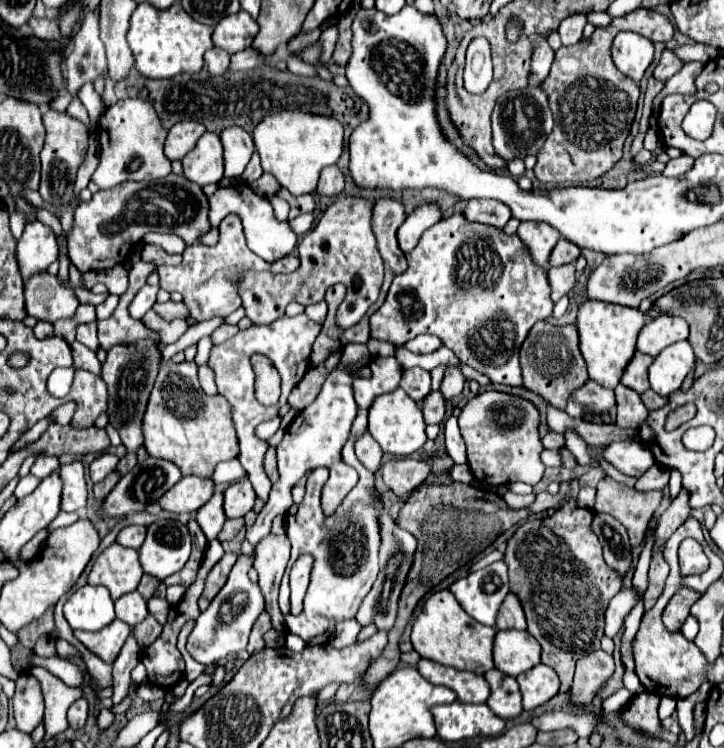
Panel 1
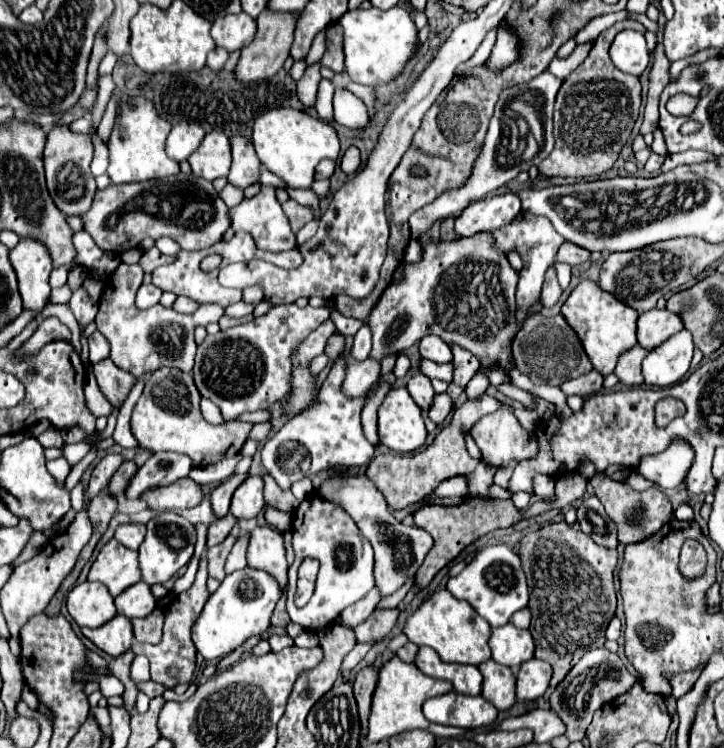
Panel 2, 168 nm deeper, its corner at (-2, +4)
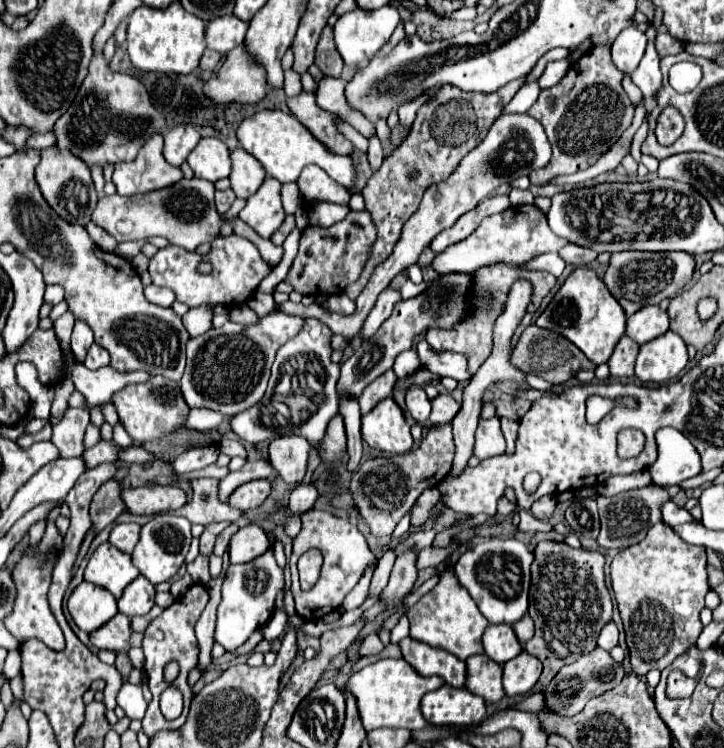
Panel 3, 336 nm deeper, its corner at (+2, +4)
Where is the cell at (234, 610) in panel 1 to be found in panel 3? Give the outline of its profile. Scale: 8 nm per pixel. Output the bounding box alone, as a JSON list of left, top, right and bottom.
[214,549,284,653]

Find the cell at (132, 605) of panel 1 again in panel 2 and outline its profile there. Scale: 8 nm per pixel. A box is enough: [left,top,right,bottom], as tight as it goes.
[116,581,156,619]

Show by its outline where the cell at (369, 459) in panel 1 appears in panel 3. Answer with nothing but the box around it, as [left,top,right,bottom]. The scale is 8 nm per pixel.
[358,369,396,415]

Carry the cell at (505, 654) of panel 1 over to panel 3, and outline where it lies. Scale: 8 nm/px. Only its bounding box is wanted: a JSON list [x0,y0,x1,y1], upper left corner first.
[482,625,522,665]

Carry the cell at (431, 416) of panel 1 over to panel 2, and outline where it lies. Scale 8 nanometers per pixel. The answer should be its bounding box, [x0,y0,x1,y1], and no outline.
[428,393,452,425]

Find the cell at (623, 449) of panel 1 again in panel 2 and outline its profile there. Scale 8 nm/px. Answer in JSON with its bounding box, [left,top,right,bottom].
[636,439,694,489]

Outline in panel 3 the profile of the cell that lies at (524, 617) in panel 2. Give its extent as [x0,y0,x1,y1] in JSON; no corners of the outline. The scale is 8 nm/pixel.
[512,615,534,645]

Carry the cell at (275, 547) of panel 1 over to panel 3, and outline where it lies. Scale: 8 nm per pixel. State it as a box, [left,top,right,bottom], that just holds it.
[230,523,270,563]

